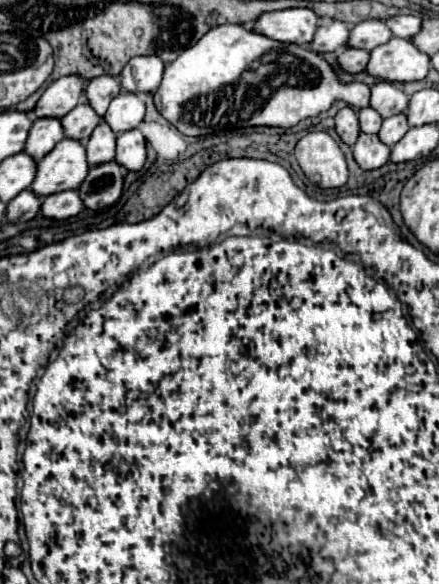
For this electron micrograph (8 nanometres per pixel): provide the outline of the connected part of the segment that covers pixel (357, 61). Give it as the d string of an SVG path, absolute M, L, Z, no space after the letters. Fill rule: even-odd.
M343 48L337 52L337 64L347 72L347 74L357 74L363 72L369 62L369 52L367 50L357 50L357 48Z

